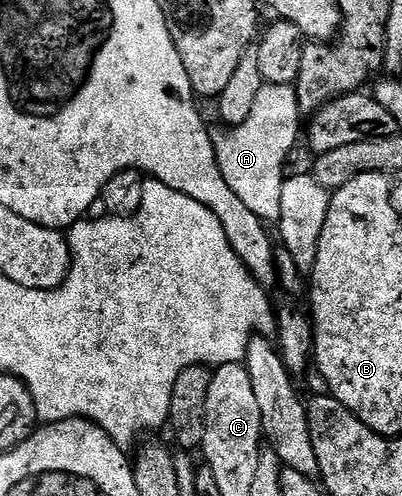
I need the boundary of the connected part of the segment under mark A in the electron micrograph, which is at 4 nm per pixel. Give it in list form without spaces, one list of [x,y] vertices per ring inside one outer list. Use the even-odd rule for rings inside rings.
[[[268,83],[257,93],[253,113],[249,113],[244,123],[223,129],[227,131],[214,136],[221,177],[229,181],[229,189],[264,221],[275,223],[281,218],[281,191],[287,178],[285,163],[301,137],[301,119],[303,112],[296,88],[292,84]]]

